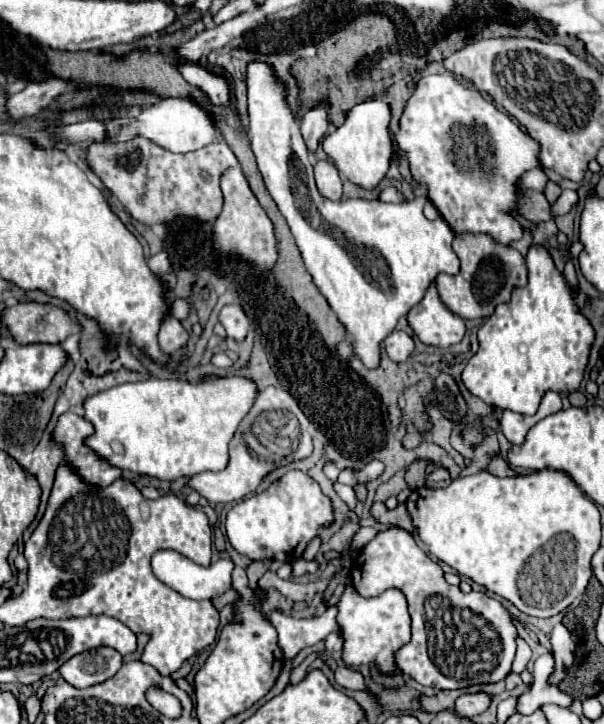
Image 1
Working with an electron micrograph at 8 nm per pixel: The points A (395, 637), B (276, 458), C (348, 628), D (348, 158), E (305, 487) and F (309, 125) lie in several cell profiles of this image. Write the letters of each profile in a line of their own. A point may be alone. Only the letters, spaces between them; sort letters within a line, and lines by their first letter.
A C
B
D
E
F

